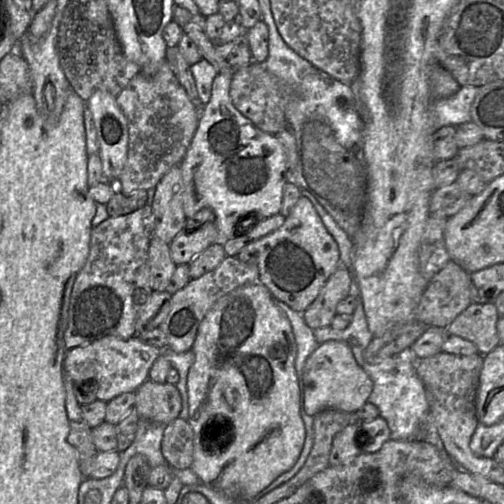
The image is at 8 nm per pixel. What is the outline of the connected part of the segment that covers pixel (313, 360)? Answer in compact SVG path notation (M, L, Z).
M327 341L307 358L302 374L304 386L304 408L314 417L325 409L356 412L367 401L373 389L369 375L356 362L350 346L342 341Z

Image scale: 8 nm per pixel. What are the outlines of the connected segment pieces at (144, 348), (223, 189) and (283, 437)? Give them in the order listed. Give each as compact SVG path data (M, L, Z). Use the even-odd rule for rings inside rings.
M136 335L129 339L106 336L86 346L67 350L64 372L75 386L84 384L85 393L95 394L97 400L108 403L120 394L135 392L148 379L152 364L162 352L143 343Z
M225 69L218 72L212 83L211 97L200 111L198 128L180 163L183 182L183 211L187 219L202 208L210 208L219 233L219 241L235 237L241 230L259 220L277 215L282 205L283 187L287 182L287 158L283 145L275 135L257 128L233 105L230 97L231 75Z
M248 284L248 285L240 286L235 290L233 290L232 292L221 297L211 307L211 309L208 311L208 313L206 314L206 316L204 317L204 319L202 320L198 328L197 336L191 350L195 355L195 360L192 366L190 367L190 370L188 372L188 377L187 377L187 391L188 391L188 405L189 405L189 418L187 422L189 423L193 431L193 444L194 444L193 462L191 464L190 469L198 476L202 484L211 486L219 491L222 491L223 493L225 493L226 495L232 498L239 497L241 499L240 501L243 503L250 502L256 497L258 497L258 494L266 487L268 487L279 475L281 475L282 473L288 471L293 467L293 465L296 463L297 459L299 458L299 455L302 451L304 440L305 440L305 425L300 414L300 393L299 393L300 383L298 381L297 373L295 370L295 358L297 354L297 345L294 339L290 322L288 321L284 313L276 305L275 299L272 296L271 292L264 285Z

